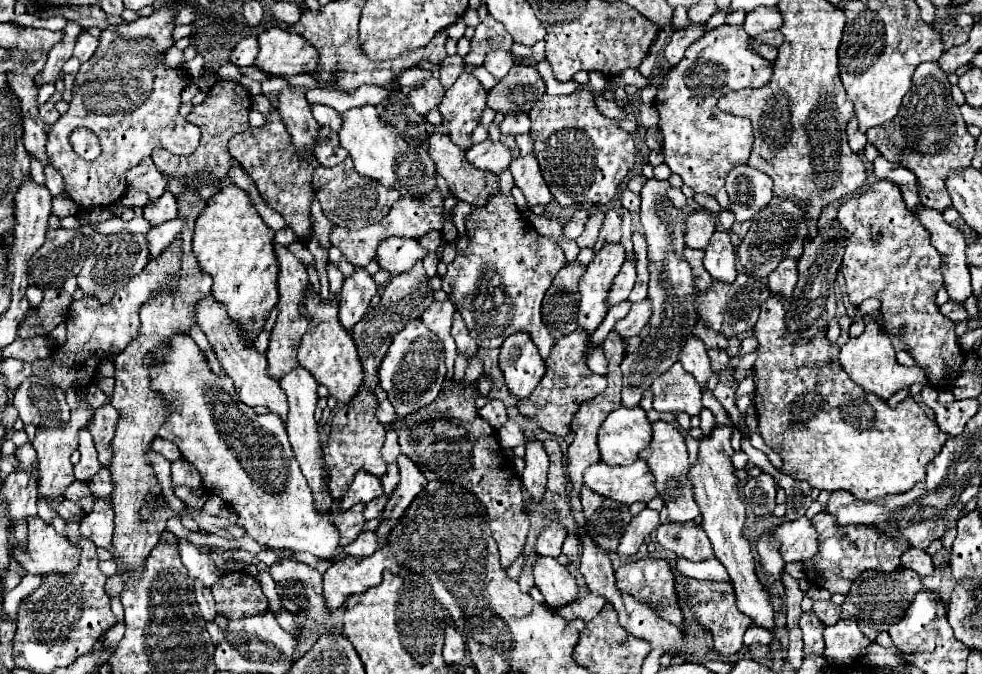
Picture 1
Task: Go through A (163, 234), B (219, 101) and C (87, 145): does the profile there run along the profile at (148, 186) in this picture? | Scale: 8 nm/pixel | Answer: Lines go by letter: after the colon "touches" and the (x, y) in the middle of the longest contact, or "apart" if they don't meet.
A: apart
B: touches (157, 168)
C: apart

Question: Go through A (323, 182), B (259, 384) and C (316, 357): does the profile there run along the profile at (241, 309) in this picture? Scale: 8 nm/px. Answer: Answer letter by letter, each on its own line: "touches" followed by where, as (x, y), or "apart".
A: apart
B: touches (227, 315)
C: apart

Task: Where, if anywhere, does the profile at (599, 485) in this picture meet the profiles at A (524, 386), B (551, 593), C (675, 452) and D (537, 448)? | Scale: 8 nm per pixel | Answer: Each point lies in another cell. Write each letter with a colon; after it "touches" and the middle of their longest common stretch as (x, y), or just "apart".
A: apart
B: apart
C: touches (651, 473)
D: apart

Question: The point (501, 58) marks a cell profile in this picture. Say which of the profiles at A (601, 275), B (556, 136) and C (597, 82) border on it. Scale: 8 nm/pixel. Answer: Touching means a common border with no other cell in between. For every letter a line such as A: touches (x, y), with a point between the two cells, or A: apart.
A: apart
B: apart
C: apart

